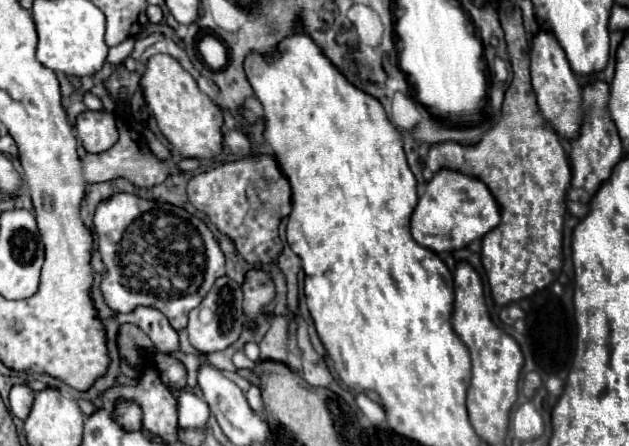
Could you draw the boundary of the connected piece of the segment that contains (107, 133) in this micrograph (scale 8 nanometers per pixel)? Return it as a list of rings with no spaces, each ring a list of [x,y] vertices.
[[[84,111],[76,119],[78,137],[88,153],[102,153],[110,149],[120,133],[118,133],[118,119],[116,111]]]

